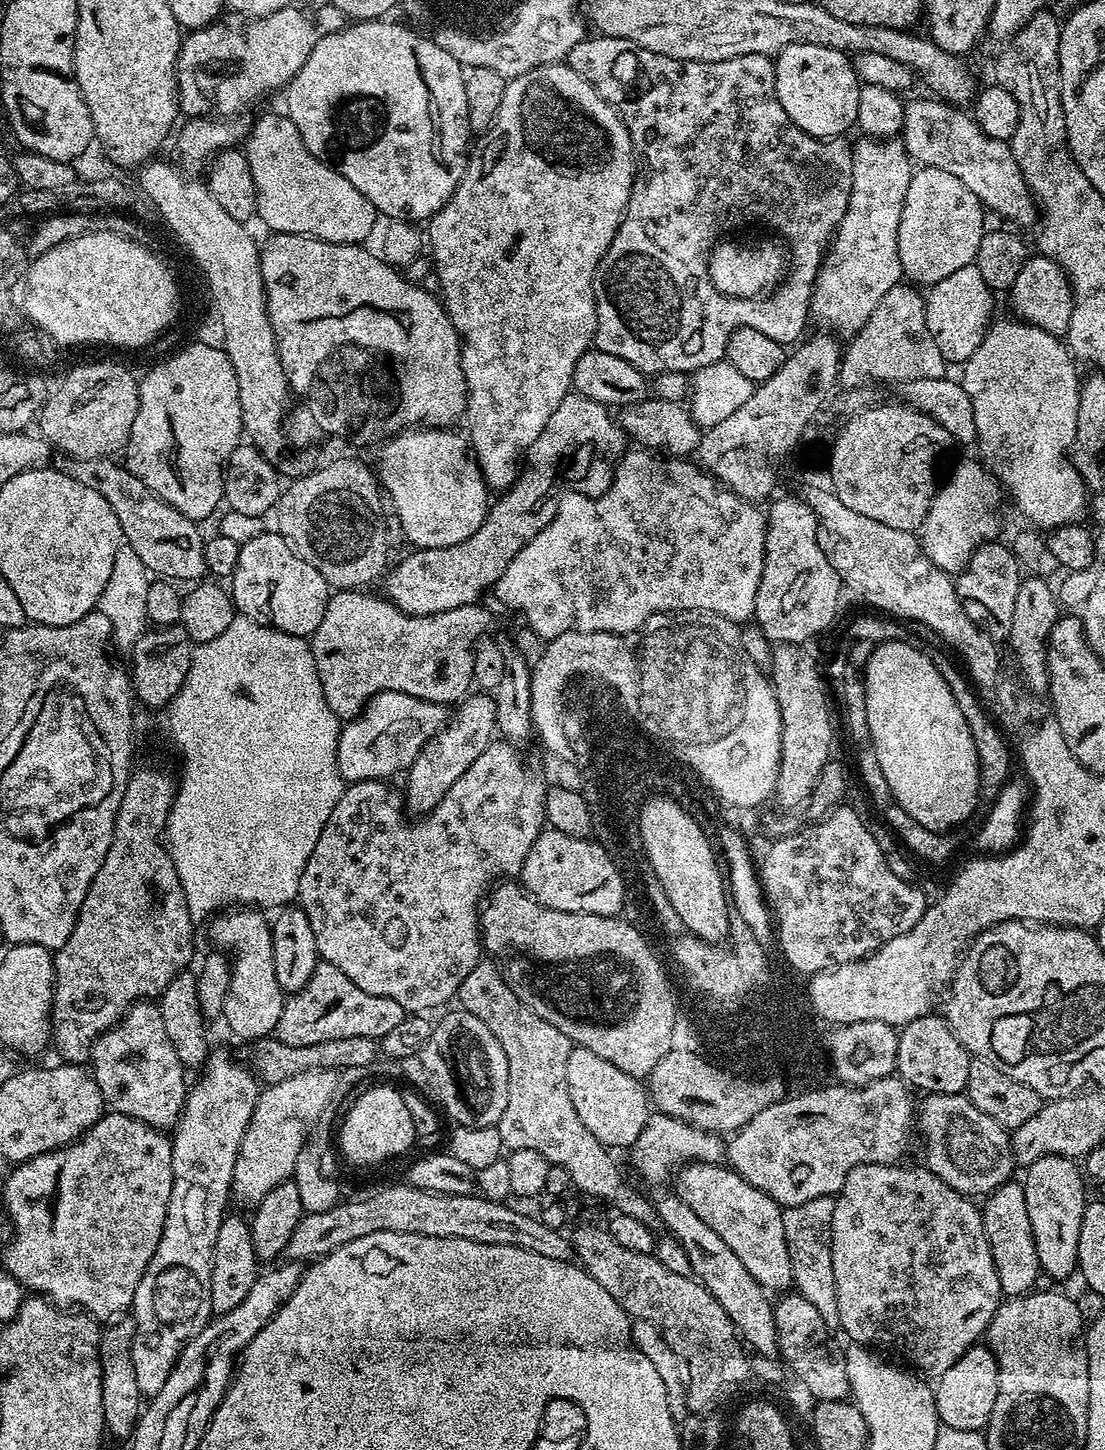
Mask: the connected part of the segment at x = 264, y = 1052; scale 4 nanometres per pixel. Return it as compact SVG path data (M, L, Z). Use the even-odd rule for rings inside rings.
M275 1038L257 1040L251 1045L248 1056L252 1059L251 1071L261 1085L286 1082L294 1074L307 1072L343 1073L343 1068L368 1068L378 1057L377 1041L370 1038L330 1038L330 1042L314 1042L314 1046L286 1046Z

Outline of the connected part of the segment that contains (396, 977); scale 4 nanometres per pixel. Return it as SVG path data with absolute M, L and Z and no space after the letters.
M493 742L486 750L482 750L482 754L474 758L470 770L466 770L466 774L462 774L462 778L458 778L458 782L450 786L446 798L442 798L442 802L438 802L438 806L434 806L432 812L423 818L404 820L406 808L402 803L401 793L395 792L388 785L391 783L387 779L358 780L349 783L344 789L342 798L338 798L338 806L334 806L334 814L330 814L318 838L318 846L314 846L314 854L310 854L306 862L306 870L302 870L298 904L304 909L306 918L310 918L310 930L314 930L314 942L319 959L325 964L338 966L338 970L342 970L342 974L346 974L346 978L350 978L350 982L358 986L358 990L366 990L366 994L378 994L382 998L394 998L394 1002L398 1002L398 1006L402 1006L405 1013L427 1013L429 1011L427 1008L436 1008L459 993L466 974L470 974L470 970L474 970L474 966L482 959L480 899L485 895L484 900L497 882L505 878L519 877L526 862L526 854L530 854L530 846L534 846L538 834L546 827L544 814L546 783L544 784L543 778L524 761L523 754L516 752L515 743L502 743L504 744Z

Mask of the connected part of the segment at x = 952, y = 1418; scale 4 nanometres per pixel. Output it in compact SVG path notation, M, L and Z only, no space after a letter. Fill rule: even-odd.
M973 1346L967 1348L935 1381L934 1391L937 1404L937 1418L945 1428L954 1430L966 1430L967 1432L978 1432L988 1427L988 1419L994 1410L994 1402L998 1398L998 1366L996 1357L992 1355L991 1348L987 1346Z

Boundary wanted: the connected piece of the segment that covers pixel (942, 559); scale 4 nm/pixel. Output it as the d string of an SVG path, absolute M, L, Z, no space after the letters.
M962 460L950 474L948 482L933 495L930 510L918 529L921 548L928 560L949 574L963 571L969 558L989 539L994 518L987 500L990 476L979 460Z

